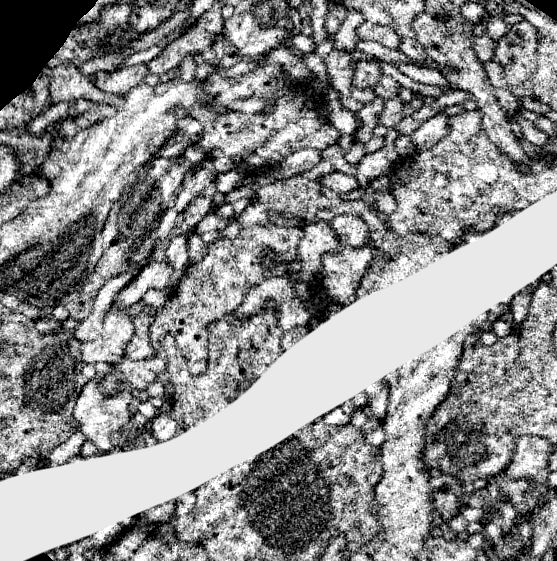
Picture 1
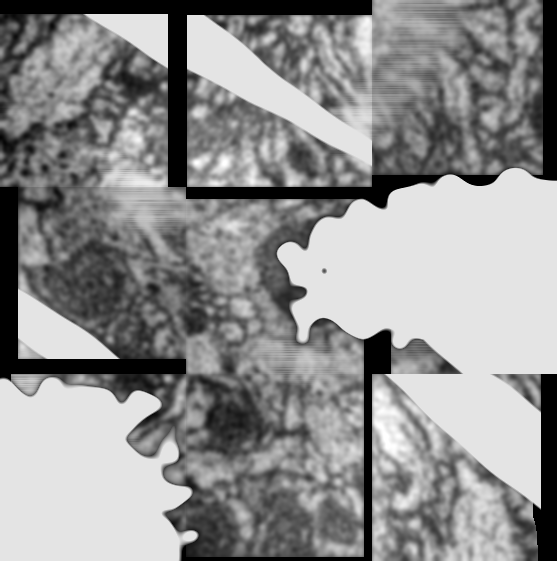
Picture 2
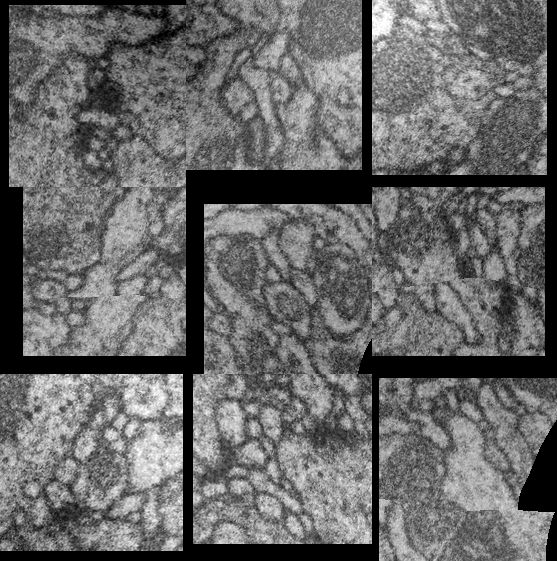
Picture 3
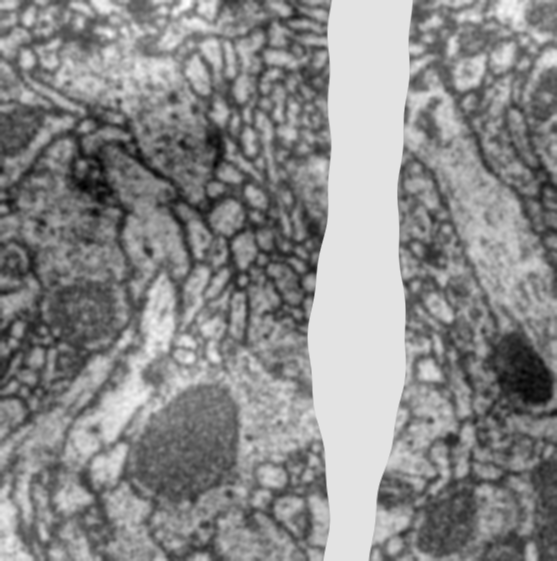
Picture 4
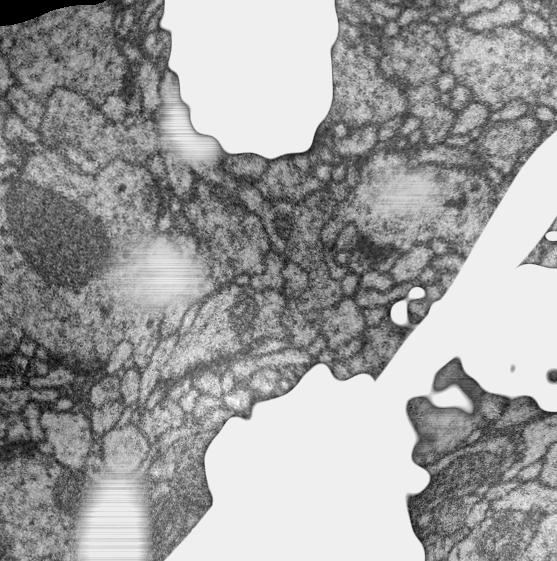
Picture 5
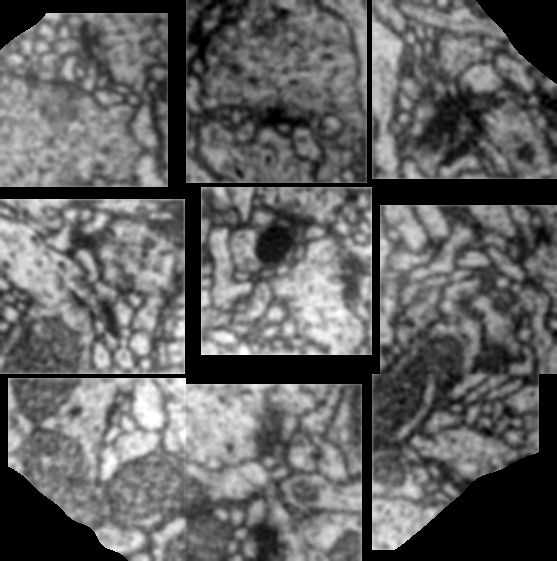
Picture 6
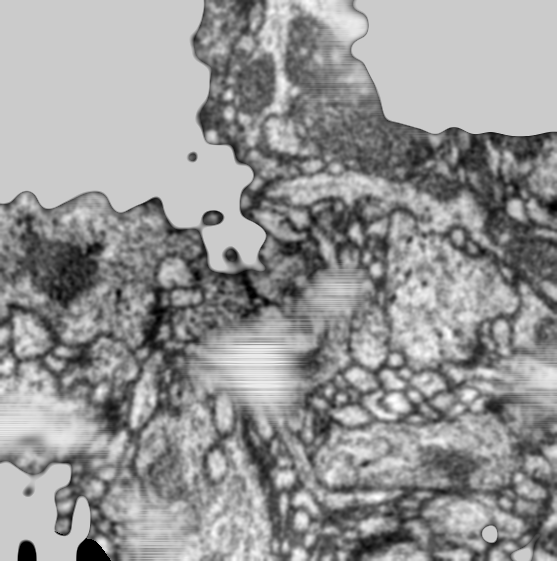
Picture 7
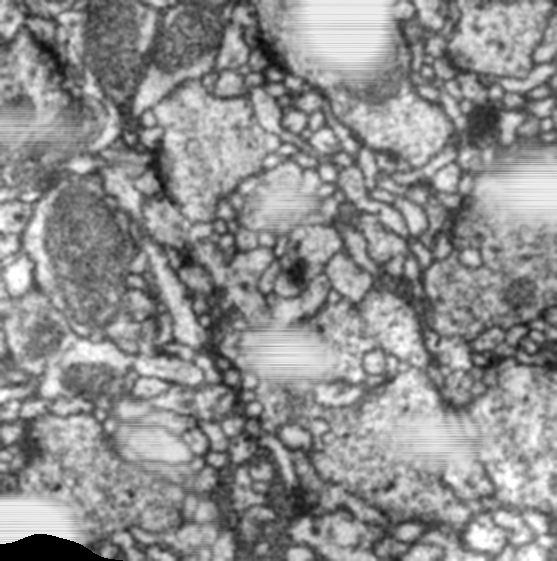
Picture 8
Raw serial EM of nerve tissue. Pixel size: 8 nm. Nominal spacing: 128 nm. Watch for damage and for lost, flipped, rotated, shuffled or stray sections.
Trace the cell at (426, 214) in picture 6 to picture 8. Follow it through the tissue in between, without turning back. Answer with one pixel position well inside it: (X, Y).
(233, 426)

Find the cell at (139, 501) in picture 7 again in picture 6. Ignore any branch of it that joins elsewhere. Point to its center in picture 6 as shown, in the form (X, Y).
(53, 60)

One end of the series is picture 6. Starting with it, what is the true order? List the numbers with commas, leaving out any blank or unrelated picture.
6, 8, 7, 5, 3, 1, 4, 2

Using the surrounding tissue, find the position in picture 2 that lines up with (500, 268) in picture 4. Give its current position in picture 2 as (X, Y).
(9, 130)

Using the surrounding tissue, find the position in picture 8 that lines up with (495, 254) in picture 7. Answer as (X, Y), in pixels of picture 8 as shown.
(141, 127)

